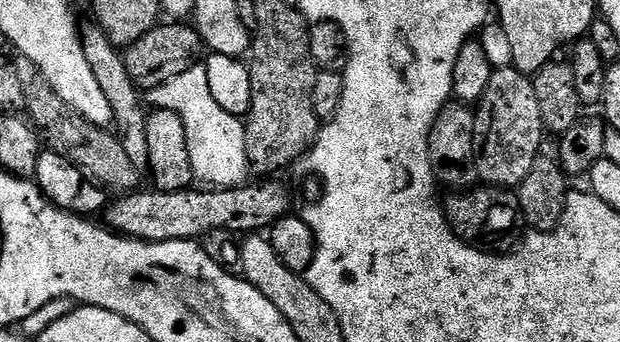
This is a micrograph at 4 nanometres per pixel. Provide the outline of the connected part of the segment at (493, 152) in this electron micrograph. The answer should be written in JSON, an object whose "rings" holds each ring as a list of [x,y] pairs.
{"rings":[[[512,65],[495,69],[492,73],[492,77],[488,81],[488,89],[484,89],[481,99],[479,99],[476,104],[476,114],[474,117],[474,167],[477,169],[478,179],[481,180],[483,184],[492,187],[505,187],[507,189],[517,188],[518,184],[524,181],[524,177],[528,177],[528,173],[532,173],[532,165],[543,154],[542,135],[544,135],[544,128],[541,119],[540,104],[534,92],[533,78],[529,75],[520,74]]]}

